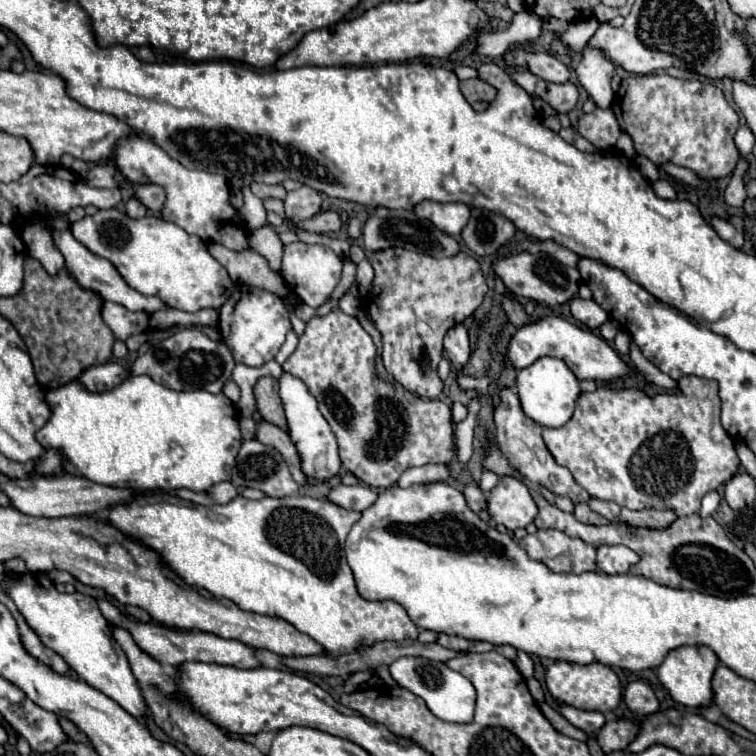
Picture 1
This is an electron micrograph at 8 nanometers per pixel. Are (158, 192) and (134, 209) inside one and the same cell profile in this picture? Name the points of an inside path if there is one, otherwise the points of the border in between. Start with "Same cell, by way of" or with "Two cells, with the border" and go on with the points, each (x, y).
Two cells, with the border (131, 195), (138, 199), (139, 202), (142, 202), (143, 206), (146, 206), (149, 209), (150, 213)

